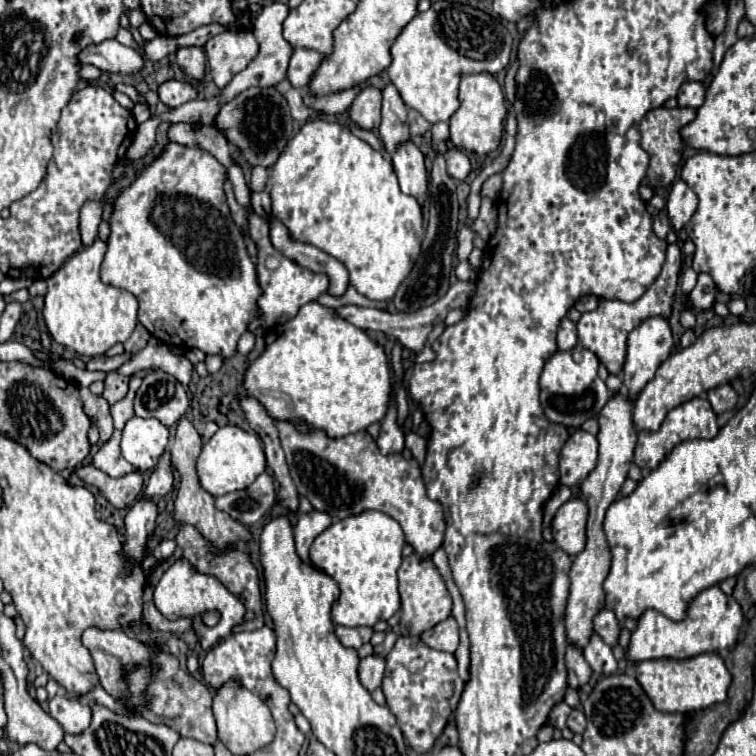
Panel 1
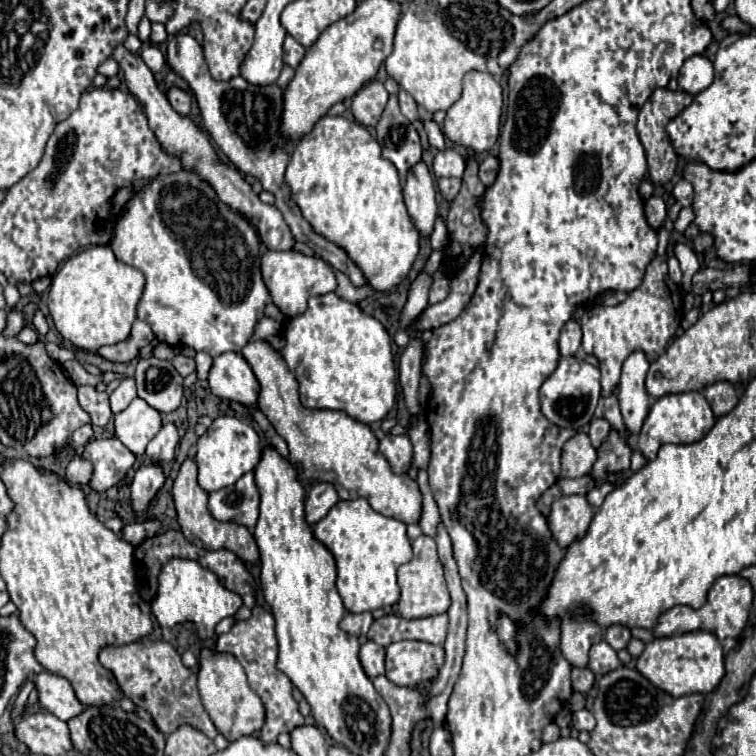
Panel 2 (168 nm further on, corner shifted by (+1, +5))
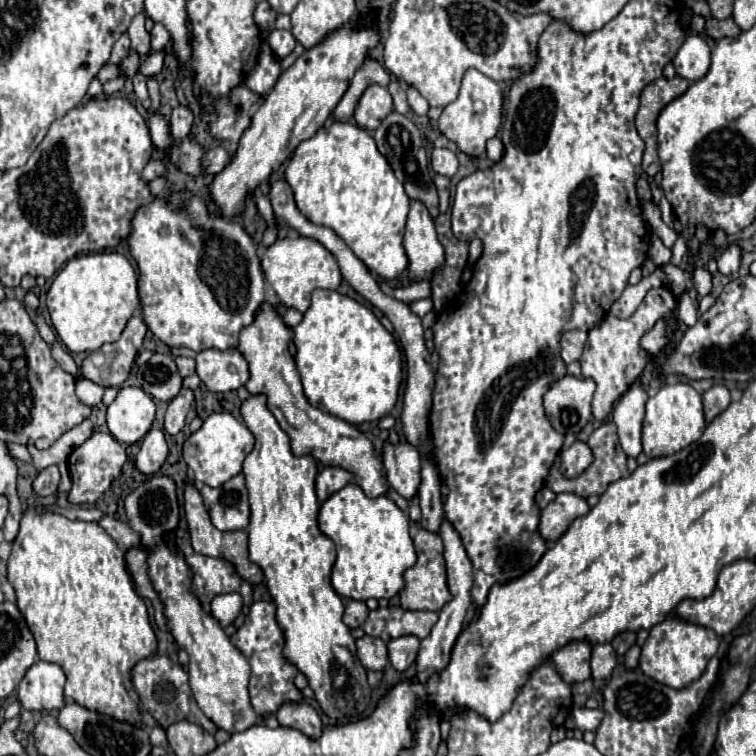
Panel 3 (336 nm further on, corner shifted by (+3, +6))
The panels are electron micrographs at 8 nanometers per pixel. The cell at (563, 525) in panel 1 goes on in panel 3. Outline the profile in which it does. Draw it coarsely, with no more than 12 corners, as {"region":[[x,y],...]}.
{"region":[[557,494],[541,512],[539,534],[555,544],[589,512],[577,494]]}

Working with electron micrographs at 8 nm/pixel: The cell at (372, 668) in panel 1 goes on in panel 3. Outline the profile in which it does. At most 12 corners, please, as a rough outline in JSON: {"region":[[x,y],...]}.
{"region":[[381,638],[357,640],[357,658],[367,670],[383,670],[387,646]]}

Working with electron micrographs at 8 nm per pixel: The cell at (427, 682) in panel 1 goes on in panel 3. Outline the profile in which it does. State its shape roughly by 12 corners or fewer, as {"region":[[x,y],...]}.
{"region":[[401,636],[387,642],[397,672],[415,664],[421,640]]}

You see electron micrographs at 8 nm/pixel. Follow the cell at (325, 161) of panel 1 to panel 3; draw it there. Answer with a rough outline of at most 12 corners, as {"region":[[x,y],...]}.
{"region":[[333,122],[285,168],[301,214],[393,280],[409,196],[367,130]]}

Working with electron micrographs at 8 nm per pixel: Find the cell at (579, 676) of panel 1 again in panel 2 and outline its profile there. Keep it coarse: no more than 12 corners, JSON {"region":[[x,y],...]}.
{"region":[[589,667],[573,669],[573,689],[587,693],[593,687],[593,673]]}

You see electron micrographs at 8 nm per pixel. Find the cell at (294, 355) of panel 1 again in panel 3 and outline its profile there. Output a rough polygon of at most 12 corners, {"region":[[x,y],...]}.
{"region":[[315,290],[295,336],[311,406],[387,416],[401,352],[371,308]]}

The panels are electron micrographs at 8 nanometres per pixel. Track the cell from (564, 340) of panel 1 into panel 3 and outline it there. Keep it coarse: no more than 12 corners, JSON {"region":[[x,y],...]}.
{"region":[[569,330],[561,338],[565,364],[579,360],[587,332]]}

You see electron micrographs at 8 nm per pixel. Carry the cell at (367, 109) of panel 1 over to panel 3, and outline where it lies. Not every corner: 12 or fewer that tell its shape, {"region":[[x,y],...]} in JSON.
{"region":[[371,84],[357,102],[355,120],[375,130],[391,110],[389,90]]}

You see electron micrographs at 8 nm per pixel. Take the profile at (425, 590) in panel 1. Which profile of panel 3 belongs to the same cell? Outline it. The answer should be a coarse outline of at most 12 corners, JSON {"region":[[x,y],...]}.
{"region":[[419,528],[403,572],[403,610],[439,612],[451,600],[441,536]]}

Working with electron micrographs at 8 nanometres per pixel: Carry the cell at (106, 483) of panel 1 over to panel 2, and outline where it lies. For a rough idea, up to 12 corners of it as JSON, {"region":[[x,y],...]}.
{"region":[[73,457],[65,479],[73,485],[89,483],[93,467],[87,459]]}

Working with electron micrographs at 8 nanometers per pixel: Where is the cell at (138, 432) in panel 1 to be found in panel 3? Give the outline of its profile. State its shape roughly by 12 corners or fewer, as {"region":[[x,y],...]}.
{"region":[[137,386],[121,388],[107,426],[121,444],[141,442],[155,402]]}

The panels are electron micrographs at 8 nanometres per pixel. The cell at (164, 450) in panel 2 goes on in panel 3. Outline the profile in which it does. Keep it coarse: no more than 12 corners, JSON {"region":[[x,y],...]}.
{"region":[[193,390],[181,392],[165,412],[165,434],[179,434],[193,402]]}

